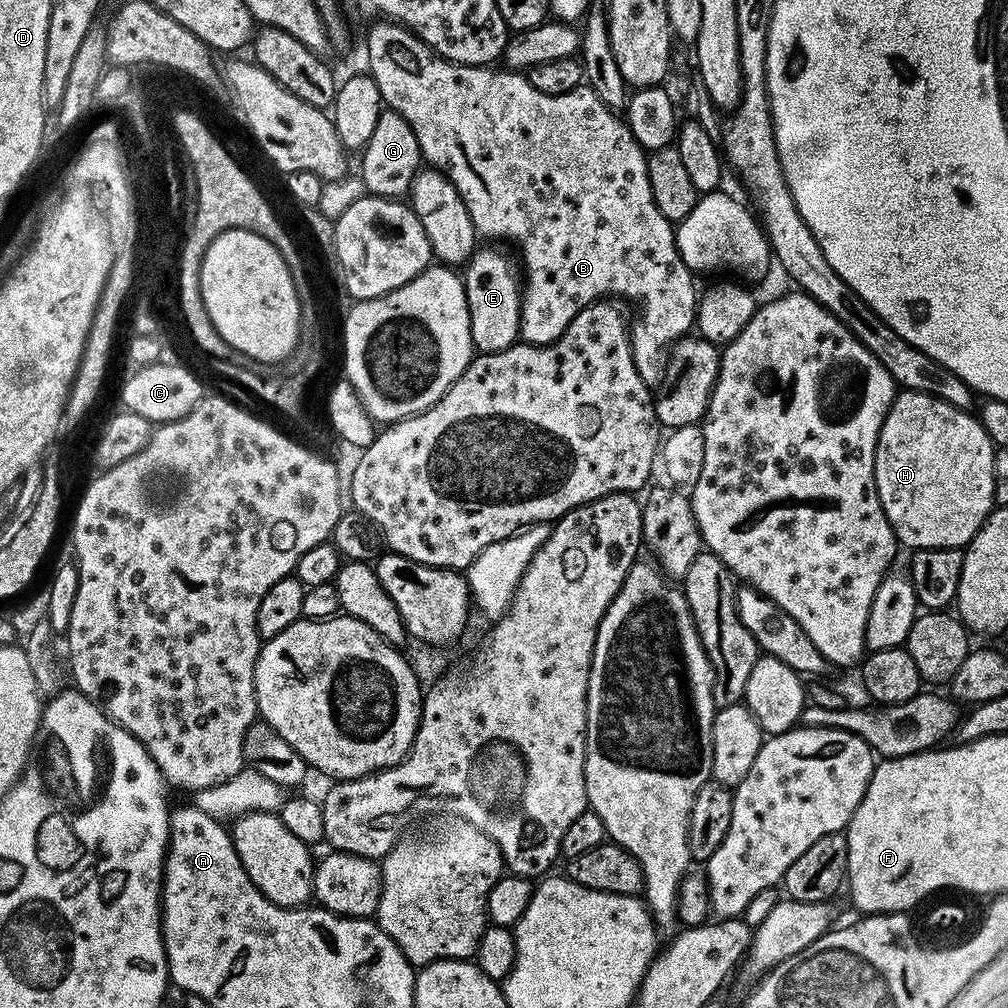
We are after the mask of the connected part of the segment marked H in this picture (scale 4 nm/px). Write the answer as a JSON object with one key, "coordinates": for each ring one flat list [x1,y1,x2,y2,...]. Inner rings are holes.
{"coordinates":[[933,399,931,404,933,410,936,411,936,425,933,428,928,424,923,424,924,416,916,408,904,408,900,413,897,411,895,415,889,414,884,420,884,425,878,438,878,446,876,447,876,457,874,458,876,489,878,490,878,498,882,502,882,510,890,522,892,531,896,533,897,541,903,547,905,544,906,547,912,548,911,550,923,550,926,548,951,548,953,550,960,550,967,546,978,534,978,530,988,521,988,516,996,504,996,499,994,498,994,458,996,457,997,449,992,443,989,429,984,429,974,417,968,416,972,414,954,408,951,404,946,404,944,401,938,399]]}

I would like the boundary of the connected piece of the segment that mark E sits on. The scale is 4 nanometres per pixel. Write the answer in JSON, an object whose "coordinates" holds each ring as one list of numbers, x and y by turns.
{"coordinates":[[480,246,462,268,462,279,472,319,472,343,477,353,501,352,517,343,520,334,522,292,514,292,508,270,502,262,505,253,494,254,494,246]]}

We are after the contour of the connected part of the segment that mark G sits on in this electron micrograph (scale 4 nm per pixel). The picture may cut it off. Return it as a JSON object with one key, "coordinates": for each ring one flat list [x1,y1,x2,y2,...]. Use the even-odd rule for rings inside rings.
{"coordinates":[[389,107,381,111,374,134,370,134,370,142,366,142,359,156,360,180,368,187,365,189,373,196,385,196,387,200,407,197,417,172,422,168,418,138,410,122]]}

